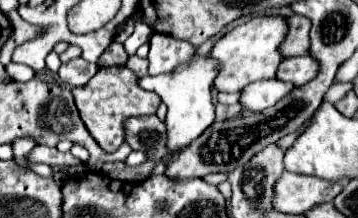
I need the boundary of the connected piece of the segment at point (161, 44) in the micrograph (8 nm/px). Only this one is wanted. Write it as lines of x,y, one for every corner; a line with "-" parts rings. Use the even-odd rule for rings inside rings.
152,34
148,52
148,74
168,74
178,66
184,66
196,48
184,40
176,40
168,34

